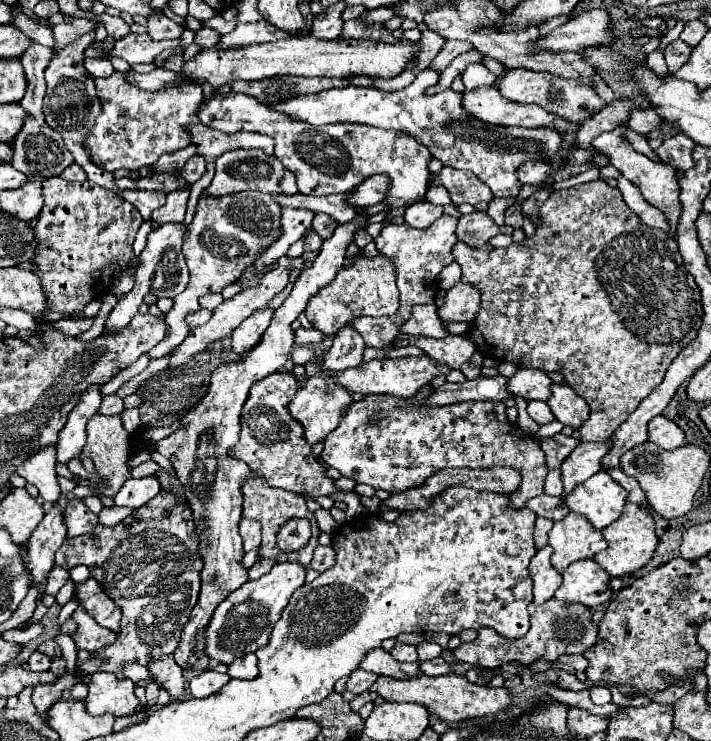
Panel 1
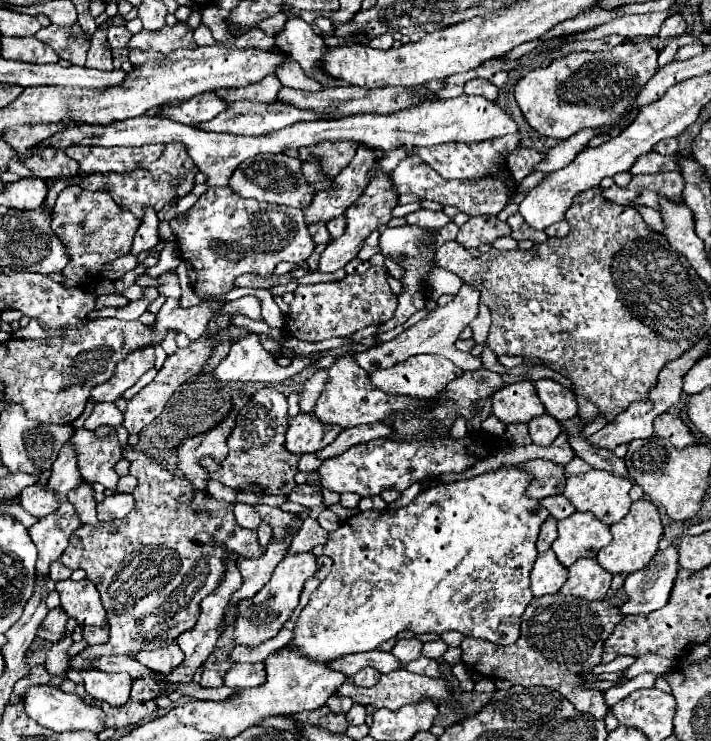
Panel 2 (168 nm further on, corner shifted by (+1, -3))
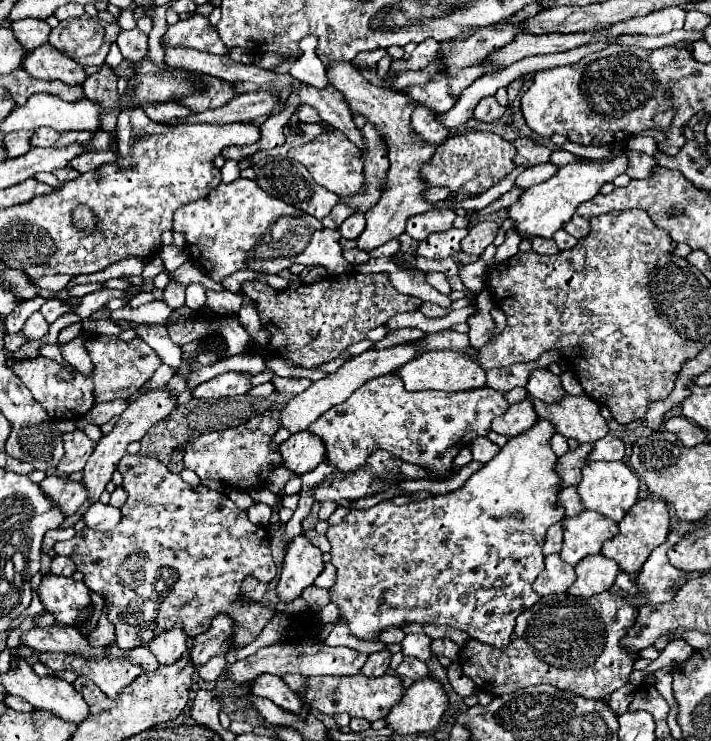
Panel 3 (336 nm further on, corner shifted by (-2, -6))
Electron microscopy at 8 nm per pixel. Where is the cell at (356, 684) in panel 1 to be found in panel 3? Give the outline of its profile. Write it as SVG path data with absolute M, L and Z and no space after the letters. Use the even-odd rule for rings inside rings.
M387 649L383 651L377 651L377 653L371 653L361 669L361 673L365 673L367 677L375 679L375 677L381 677L385 675L385 671L389 669L389 663L391 663L391 653Z

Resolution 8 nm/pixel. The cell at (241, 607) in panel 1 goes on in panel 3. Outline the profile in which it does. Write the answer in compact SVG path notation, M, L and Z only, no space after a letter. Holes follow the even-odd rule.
M305 535L289 541L279 577L279 597L291 601L303 593L305 587L313 585L315 577L323 571L323 553Z

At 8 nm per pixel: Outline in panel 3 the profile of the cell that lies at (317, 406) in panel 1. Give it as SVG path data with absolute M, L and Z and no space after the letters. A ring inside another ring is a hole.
M301 431L291 435L281 447L283 465L293 471L295 475L303 475L307 471L313 471L323 459L325 459L325 447L321 445L321 439L317 439L309 431Z

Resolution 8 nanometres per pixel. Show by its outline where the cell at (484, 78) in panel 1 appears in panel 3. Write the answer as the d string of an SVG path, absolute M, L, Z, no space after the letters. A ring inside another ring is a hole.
M485 97L479 101L479 105L475 107L475 113L473 117L479 121L479 123L493 123L497 119L501 119L505 115L505 107L501 107L495 97Z

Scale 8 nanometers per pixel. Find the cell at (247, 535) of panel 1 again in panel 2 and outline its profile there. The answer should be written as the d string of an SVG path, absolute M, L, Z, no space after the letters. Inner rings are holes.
M236 502L236 506L234 506L234 516L236 516L238 526L248 528L248 530L258 530L258 526L260 526L260 522L262 522L260 516L258 516L258 512L256 512L252 506L242 504L242 502Z

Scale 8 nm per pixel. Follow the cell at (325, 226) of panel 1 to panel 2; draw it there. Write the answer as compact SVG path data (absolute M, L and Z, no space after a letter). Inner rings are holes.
M338 216L338 218L332 218L332 220L326 222L326 228L328 228L328 232L330 232L332 238L342 236L344 226L346 226L346 218L344 218L344 216Z

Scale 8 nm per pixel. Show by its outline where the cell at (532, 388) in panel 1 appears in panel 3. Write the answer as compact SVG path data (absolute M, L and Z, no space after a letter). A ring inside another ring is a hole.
M523 399L517 405L511 405L501 417L491 421L491 429L499 435L515 437L529 427L533 427L537 421L537 413L533 411L533 403L529 399Z

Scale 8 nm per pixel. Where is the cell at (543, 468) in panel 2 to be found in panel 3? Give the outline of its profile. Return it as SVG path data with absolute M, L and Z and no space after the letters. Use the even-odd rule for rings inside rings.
M579 445L575 451L565 453L563 457L559 457L557 461L557 473L561 477L561 487L565 485L577 485L581 481L581 467L587 463L587 457L593 449L591 445Z

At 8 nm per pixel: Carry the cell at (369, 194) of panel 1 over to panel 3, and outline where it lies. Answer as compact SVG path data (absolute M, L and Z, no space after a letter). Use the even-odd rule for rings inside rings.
M463 133L443 141L435 149L431 163L421 167L421 173L429 187L439 185L439 187L447 187L451 193L477 195L491 189L495 183L499 183L515 169L513 155L515 155L513 143L501 139L495 133Z

